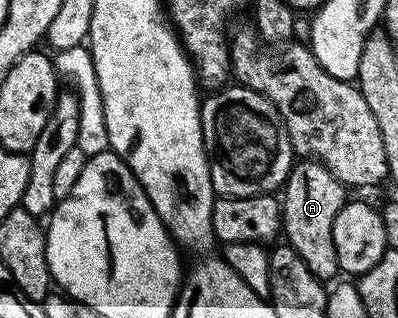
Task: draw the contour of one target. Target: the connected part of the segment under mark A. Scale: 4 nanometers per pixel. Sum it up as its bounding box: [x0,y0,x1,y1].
[281,160,348,283]

